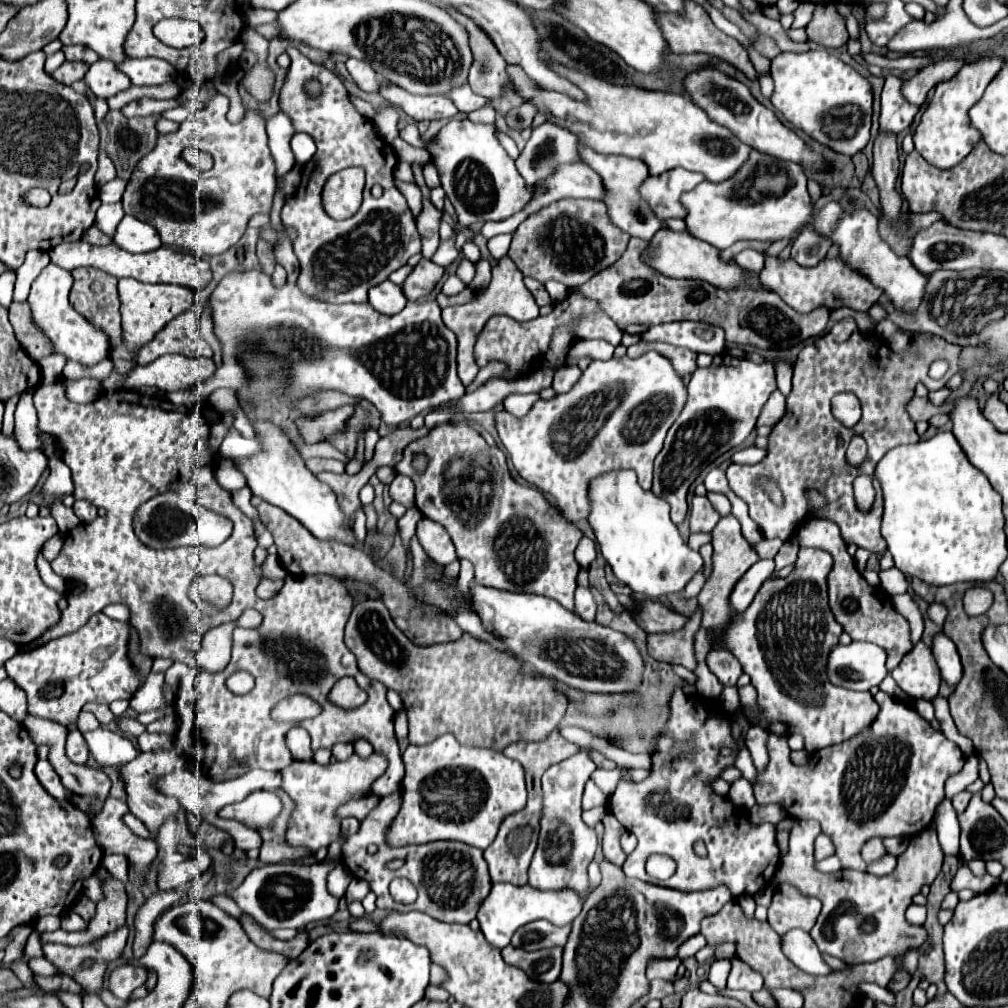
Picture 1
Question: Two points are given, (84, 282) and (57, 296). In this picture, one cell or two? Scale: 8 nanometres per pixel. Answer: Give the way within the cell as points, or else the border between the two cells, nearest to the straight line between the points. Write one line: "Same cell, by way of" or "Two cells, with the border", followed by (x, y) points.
Two cells, with the border (72, 272), (74, 283), (68, 296), (69, 303), (73, 305), (73, 309), (77, 313), (80, 313), (90, 324), (93, 324), (109, 338), (111, 351)

